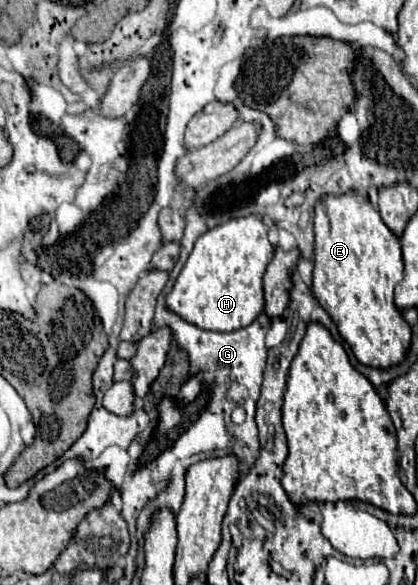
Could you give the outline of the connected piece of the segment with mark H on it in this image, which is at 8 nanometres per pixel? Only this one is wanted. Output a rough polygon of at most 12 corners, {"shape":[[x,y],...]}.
{"shape":[[258,215],[198,237],[170,311],[236,331],[264,311],[274,259]]}

